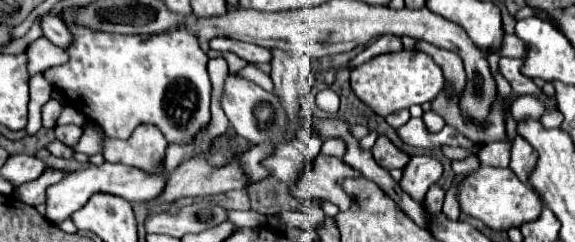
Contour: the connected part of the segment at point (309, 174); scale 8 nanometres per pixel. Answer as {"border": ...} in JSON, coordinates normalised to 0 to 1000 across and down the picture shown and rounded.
{"border":[[[555,636],[544,669],[527,702],[523,736],[503,777],[503,802],[517,818],[555,818],[579,835],[590,868],[607,868],[610,818],[586,760],[593,736],[628,727],[621,702],[607,694],[593,653]]]}

